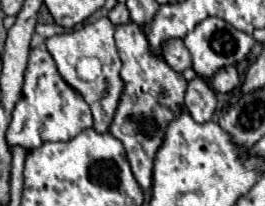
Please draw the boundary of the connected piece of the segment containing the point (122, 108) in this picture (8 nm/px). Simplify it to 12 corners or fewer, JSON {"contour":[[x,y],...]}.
{"contour":[[139,24],[115,26],[125,88],[109,132],[139,186],[187,80],[149,52]]}

